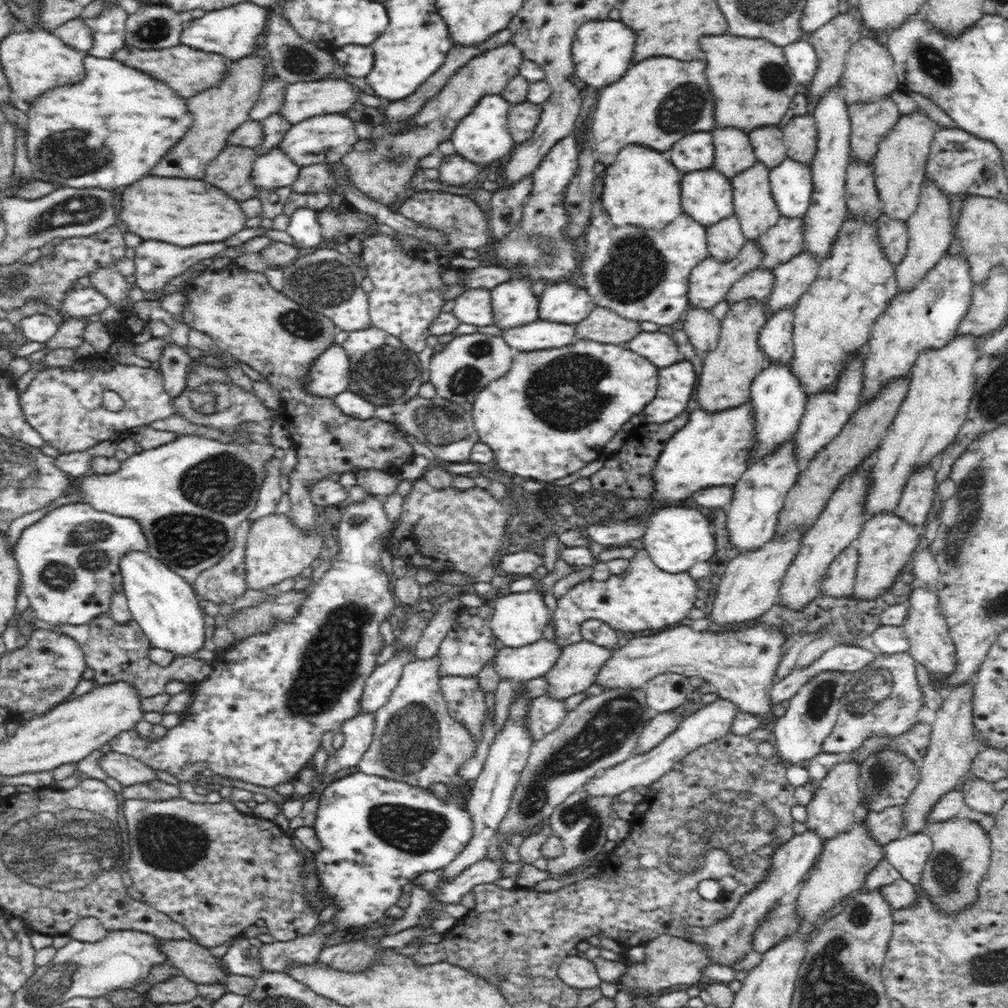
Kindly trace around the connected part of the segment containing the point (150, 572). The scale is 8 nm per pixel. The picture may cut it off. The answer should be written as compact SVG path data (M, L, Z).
M129 551L120 559L119 567L123 578L122 591L126 595L133 620L141 626L154 648L171 652L173 658L191 657L204 649L206 623L204 623L205 616L202 612L203 603L198 601L197 594L187 579L180 577L176 570L169 569L159 559L145 551Z

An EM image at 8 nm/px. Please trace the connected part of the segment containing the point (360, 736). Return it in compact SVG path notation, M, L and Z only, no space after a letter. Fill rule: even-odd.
M375 712L360 713L342 725L340 731L344 733L345 741L336 751L334 758L329 760L326 768L327 776L342 768L356 766L360 762L372 742L374 727Z

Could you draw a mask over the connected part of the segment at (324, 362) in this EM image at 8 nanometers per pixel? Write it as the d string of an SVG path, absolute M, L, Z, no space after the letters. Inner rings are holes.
M340 344L327 348L310 367L308 391L318 397L334 398L349 391L352 368L350 357Z

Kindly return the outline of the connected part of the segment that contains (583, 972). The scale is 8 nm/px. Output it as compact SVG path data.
M568 955L568 958L563 958L557 974L560 980L572 989L599 987L601 983L593 961L578 955Z

